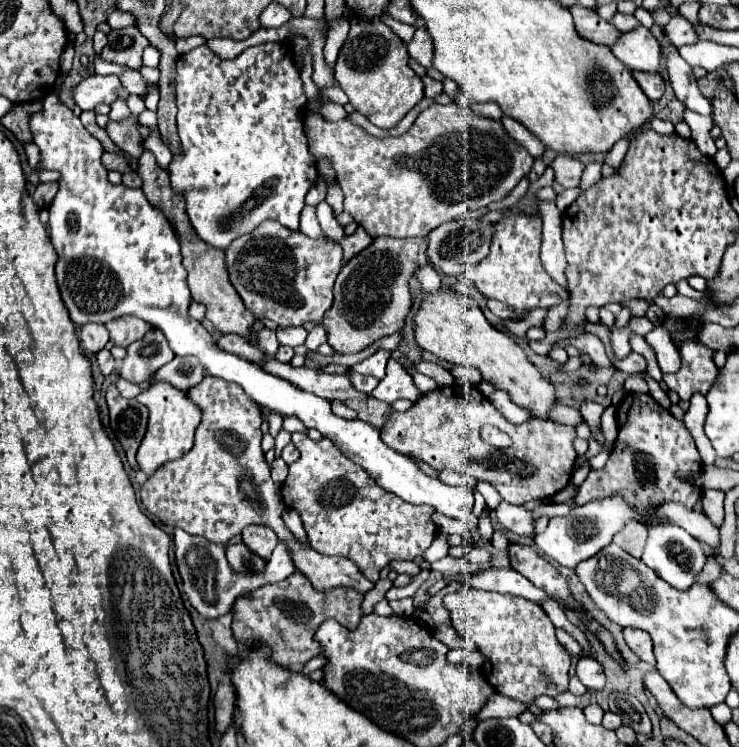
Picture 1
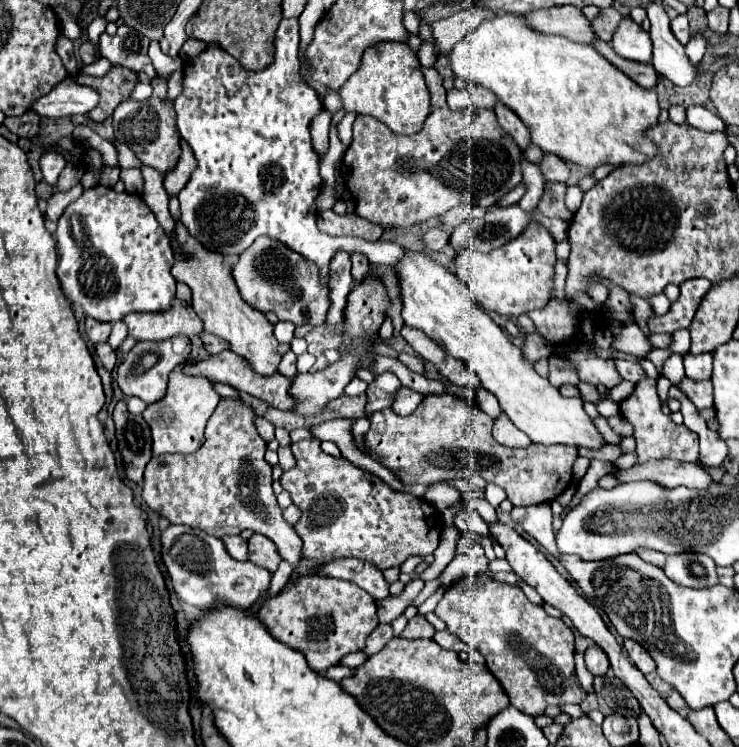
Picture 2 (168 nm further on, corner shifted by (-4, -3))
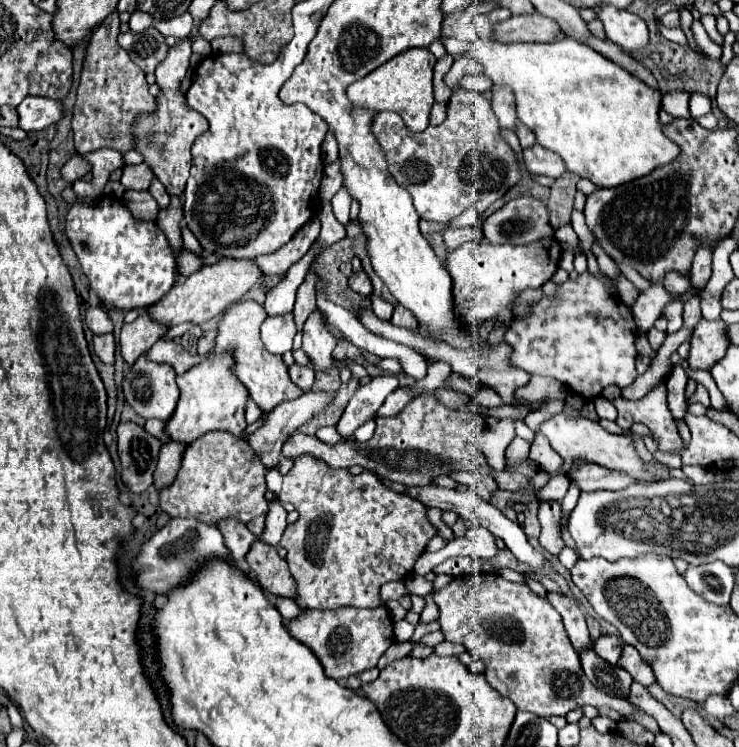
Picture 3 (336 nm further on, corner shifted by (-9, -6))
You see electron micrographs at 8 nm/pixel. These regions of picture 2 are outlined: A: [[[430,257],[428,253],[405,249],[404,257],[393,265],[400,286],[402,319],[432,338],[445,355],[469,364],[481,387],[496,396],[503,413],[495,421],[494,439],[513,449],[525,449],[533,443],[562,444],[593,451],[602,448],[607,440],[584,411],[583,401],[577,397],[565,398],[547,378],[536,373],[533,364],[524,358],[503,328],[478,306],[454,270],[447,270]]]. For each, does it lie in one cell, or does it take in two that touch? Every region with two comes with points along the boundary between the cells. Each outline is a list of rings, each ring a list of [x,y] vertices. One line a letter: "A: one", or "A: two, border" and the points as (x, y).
A: two, border (504, 412), (518, 428), (533, 442)

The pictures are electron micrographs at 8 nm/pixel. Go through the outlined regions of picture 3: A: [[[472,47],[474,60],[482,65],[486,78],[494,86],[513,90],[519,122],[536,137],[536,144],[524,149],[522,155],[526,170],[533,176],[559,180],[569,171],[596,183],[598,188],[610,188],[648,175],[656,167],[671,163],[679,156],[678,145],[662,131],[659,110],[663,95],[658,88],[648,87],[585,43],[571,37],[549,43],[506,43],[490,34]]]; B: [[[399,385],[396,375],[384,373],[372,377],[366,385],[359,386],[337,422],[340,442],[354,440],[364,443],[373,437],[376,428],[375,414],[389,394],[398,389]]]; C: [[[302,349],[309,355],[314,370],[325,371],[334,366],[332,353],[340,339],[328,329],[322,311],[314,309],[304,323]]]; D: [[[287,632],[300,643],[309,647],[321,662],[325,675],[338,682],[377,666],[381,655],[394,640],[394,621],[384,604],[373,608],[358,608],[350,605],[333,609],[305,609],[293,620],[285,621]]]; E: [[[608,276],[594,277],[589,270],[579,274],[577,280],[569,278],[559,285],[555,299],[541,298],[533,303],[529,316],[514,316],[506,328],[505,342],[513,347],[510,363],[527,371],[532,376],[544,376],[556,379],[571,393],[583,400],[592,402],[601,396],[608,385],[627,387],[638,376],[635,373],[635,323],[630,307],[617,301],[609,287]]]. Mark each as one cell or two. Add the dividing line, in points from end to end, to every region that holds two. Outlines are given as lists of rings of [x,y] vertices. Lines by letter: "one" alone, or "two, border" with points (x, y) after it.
A: two, border (536, 144), (538, 143), (554, 152), (564, 163), (567, 170)
B: two, border (373, 420), (365, 421), (353, 433), (352, 437), (354, 439)
C: one
D: one
E: one

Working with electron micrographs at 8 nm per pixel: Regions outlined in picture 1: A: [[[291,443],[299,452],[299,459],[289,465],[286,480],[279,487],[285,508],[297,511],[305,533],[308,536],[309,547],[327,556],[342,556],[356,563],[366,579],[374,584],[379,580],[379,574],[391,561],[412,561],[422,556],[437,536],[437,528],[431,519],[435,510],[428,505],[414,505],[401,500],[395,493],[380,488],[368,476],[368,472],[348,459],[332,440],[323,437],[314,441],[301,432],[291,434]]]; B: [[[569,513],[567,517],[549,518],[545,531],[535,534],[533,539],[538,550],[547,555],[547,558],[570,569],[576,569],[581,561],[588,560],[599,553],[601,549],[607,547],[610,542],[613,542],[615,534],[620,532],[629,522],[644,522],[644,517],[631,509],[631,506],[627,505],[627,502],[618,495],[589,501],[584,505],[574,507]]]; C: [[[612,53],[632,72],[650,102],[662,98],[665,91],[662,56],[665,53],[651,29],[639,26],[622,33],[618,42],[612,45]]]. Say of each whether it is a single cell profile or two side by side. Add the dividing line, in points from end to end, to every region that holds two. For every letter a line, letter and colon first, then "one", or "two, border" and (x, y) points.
A: one
B: one
C: two, border (632, 72), (639, 70), (661, 73)

